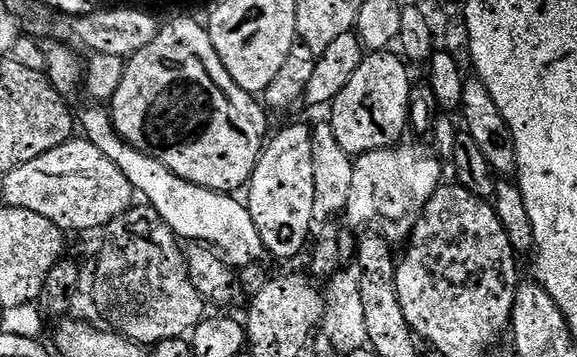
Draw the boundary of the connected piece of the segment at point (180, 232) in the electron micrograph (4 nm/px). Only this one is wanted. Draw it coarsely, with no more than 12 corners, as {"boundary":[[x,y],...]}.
{"boundary":[[140,151],[131,185],[173,236],[233,270],[262,253],[235,196],[186,181]]}

